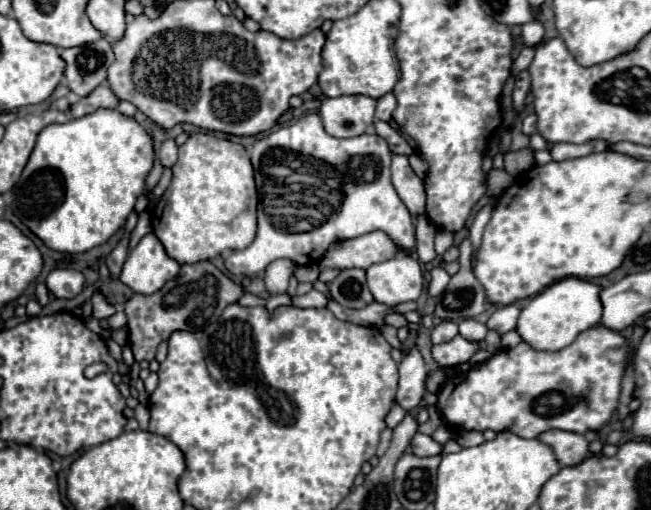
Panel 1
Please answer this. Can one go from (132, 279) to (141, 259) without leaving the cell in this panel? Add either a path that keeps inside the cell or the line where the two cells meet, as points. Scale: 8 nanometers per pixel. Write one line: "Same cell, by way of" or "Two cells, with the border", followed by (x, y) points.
Same cell, by way of (134, 266)

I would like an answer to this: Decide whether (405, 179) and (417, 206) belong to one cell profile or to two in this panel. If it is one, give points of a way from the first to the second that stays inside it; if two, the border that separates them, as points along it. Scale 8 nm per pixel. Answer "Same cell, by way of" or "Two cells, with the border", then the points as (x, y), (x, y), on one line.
Same cell, by way of (411, 193)

